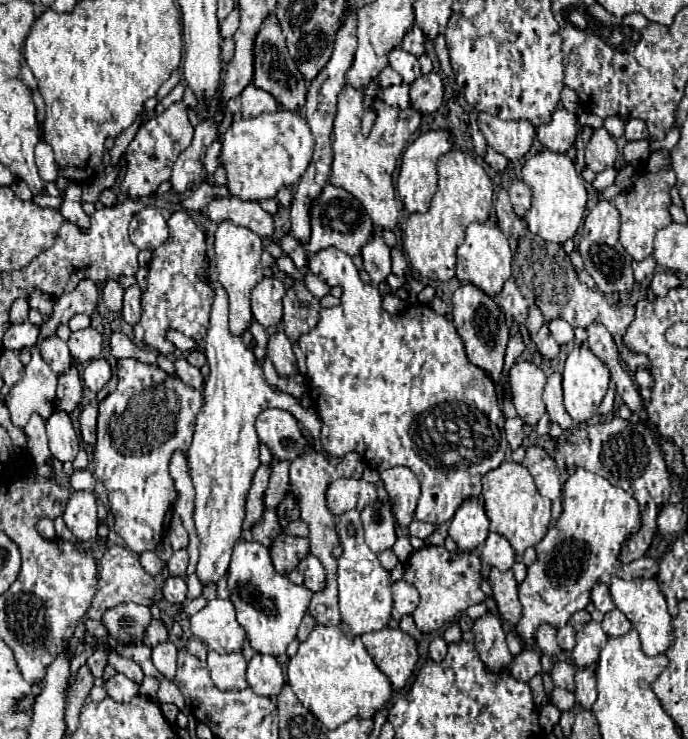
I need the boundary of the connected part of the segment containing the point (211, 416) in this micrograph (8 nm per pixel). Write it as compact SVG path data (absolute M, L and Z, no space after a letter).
M211 282L215 290L211 326L205 338L205 354L211 366L211 376L205 382L205 404L197 416L193 446L187 452L187 466L197 490L195 498L195 526L201 538L201 556L197 562L197 576L203 584L217 582L229 568L233 542L241 536L245 518L245 498L251 488L253 474L259 466L259 440L255 434L255 418L265 408L281 408L291 412L299 424L319 440L321 420L313 410L301 406L299 398L273 390L257 364L253 350L245 346L239 336L233 336L227 326L227 294L219 282Z

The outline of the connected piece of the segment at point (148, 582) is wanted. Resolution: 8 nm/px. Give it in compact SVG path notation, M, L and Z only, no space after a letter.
M107 546L105 554L99 562L99 588L97 588L97 594L93 596L91 608L87 612L87 632L91 632L95 638L107 636L107 630L101 622L101 616L107 608L117 606L121 602L137 602L137 604L151 606L153 596L155 596L155 578L143 570L137 554L133 554L125 546Z

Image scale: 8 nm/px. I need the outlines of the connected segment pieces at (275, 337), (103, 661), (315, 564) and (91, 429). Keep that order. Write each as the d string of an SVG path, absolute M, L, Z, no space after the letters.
M279 330L279 332L275 332L275 334L269 336L267 356L271 358L273 366L277 368L277 372L279 372L281 376L297 374L297 360L295 360L295 354L293 354L291 342L289 342L289 338L285 336L283 330Z
M95 650L95 652L89 656L87 664L89 664L93 676L103 676L103 670L105 670L105 666L107 666L107 654L105 654L103 650Z
M307 554L307 556L297 564L297 570L303 574L305 586L307 586L311 592L323 590L323 584L325 584L325 570L323 570L321 562L319 562L313 554Z
M87 404L83 408L79 424L81 424L81 436L83 436L85 444L91 444L93 446L93 442L97 440L97 436L95 436L95 428L97 428L97 406L95 404Z

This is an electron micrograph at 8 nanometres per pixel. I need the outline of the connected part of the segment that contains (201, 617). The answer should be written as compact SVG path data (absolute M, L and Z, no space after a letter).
M221 598L209 600L203 610L191 616L191 632L219 654L241 652L245 642L245 630L235 618L235 606L231 600Z

